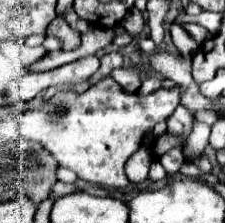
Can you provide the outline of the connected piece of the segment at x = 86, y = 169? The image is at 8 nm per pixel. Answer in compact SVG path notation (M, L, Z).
M108 75L100 79L98 83L94 83L90 89L86 89L84 93L78 93L74 89L64 89L64 91L58 91L52 99L44 101L42 105L22 111L20 135L28 141L40 143L46 151L50 151L50 155L58 161L60 167L72 169L78 175L78 179L94 183L94 185L102 185L106 189L122 189L128 183L126 173L124 173L126 161L142 147L144 135L152 131L160 121L166 121L170 113L174 113L178 103L180 103L178 85L172 89L158 89L148 95L138 95L138 93L128 93L126 89L118 87L118 83L114 83L114 79L110 79Z

